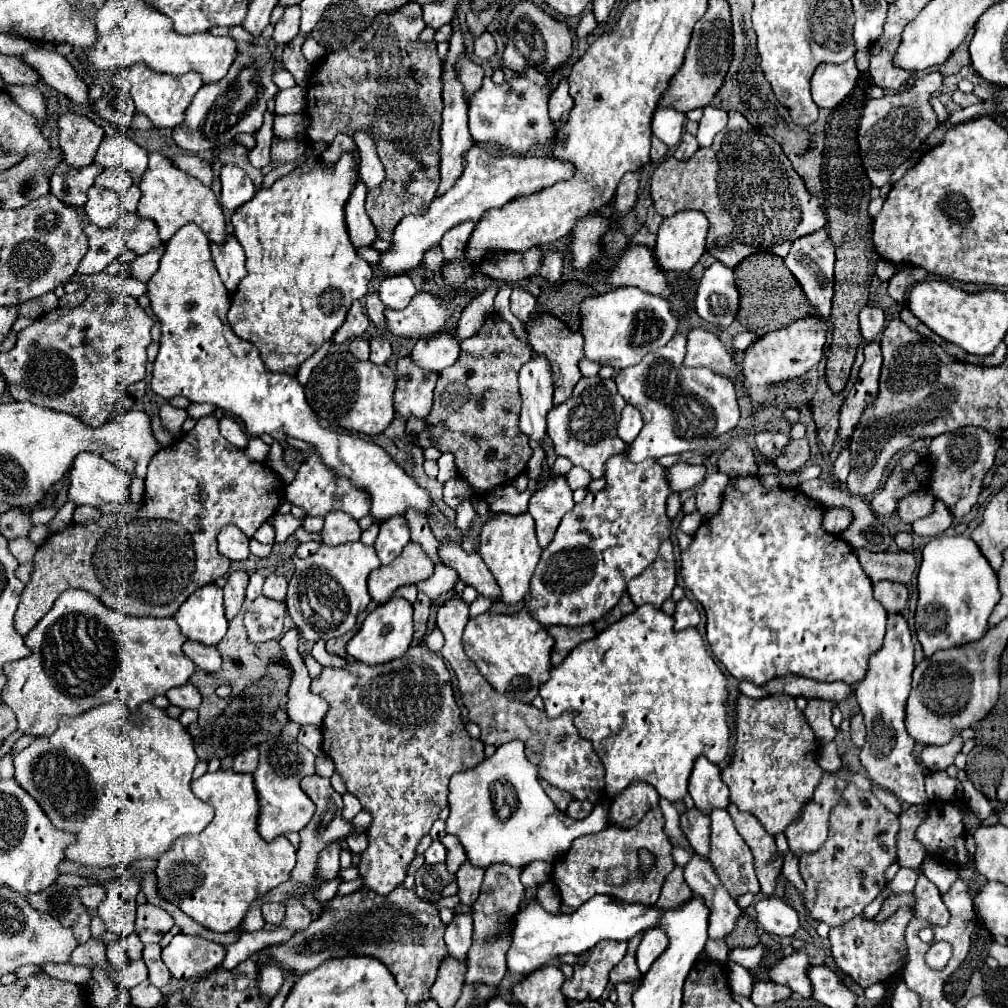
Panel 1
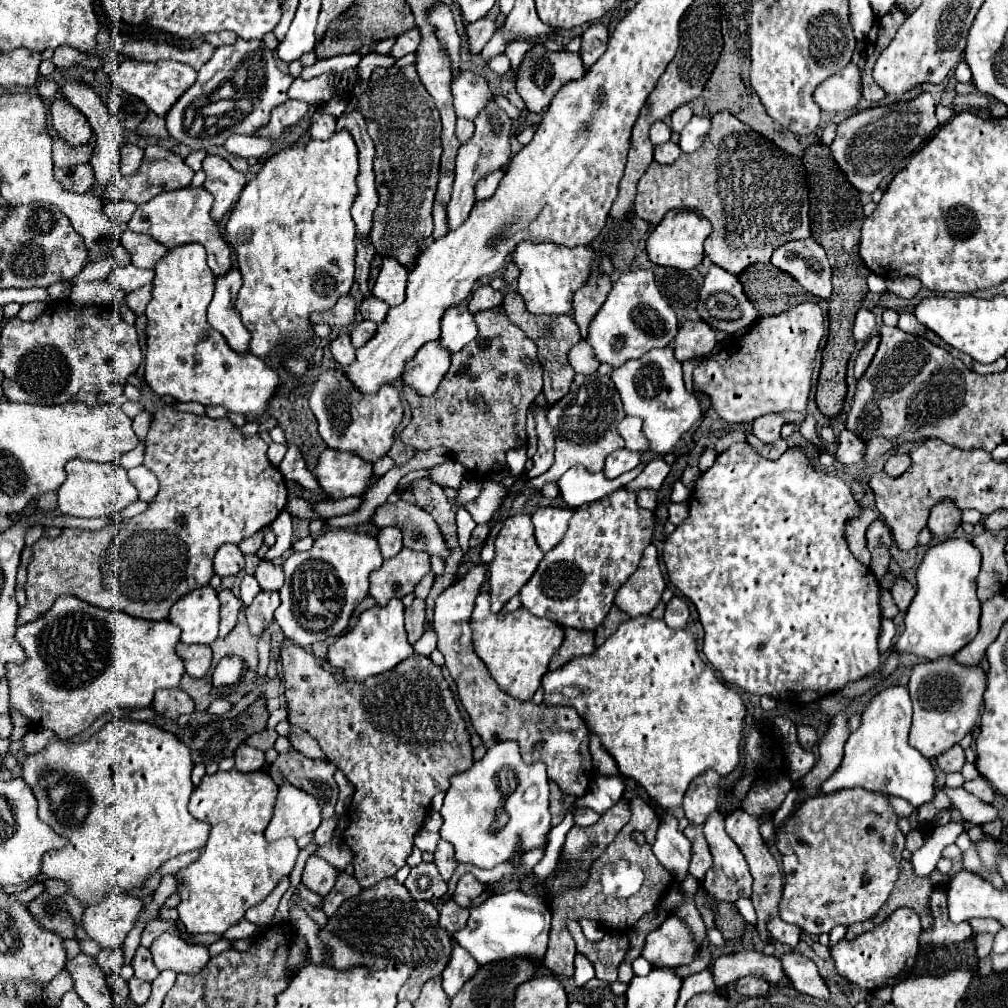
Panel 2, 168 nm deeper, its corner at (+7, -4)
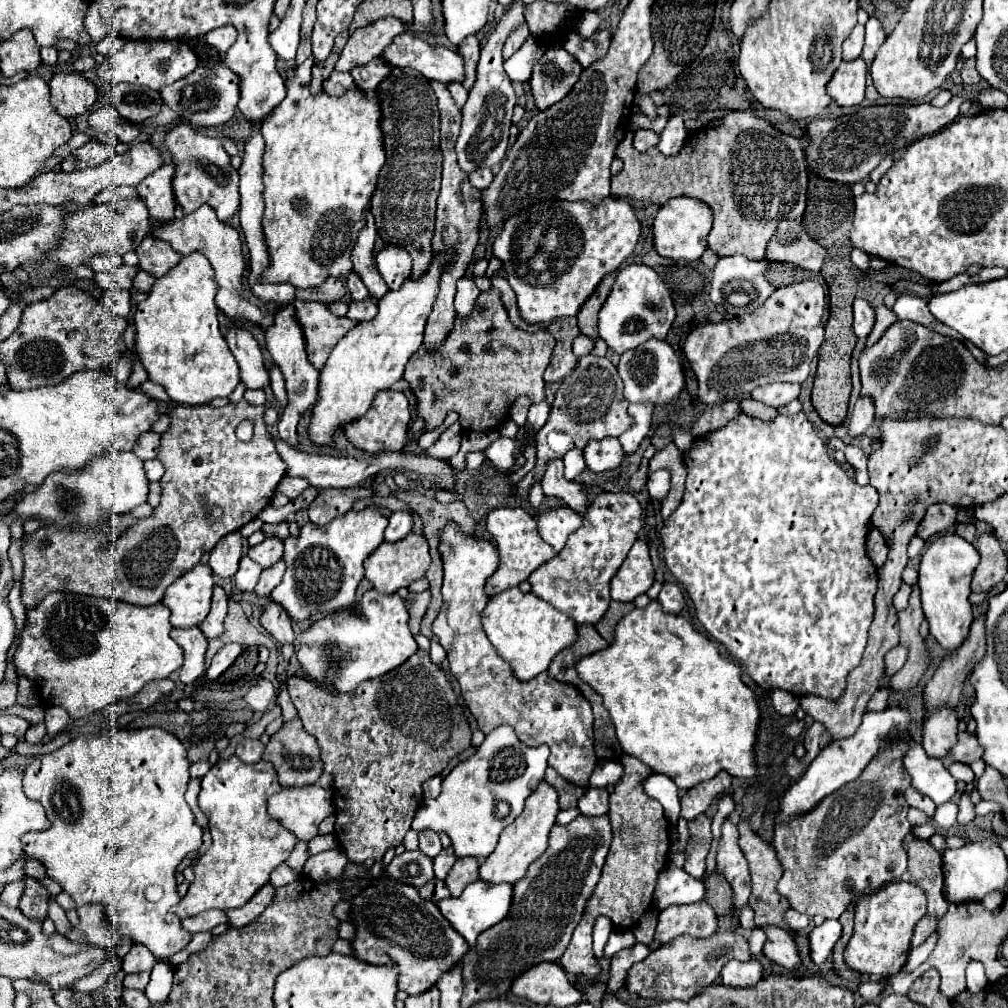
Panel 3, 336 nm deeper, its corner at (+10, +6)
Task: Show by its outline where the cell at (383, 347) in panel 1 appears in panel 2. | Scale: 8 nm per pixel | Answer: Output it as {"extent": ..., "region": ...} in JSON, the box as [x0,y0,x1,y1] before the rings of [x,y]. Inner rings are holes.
{"extent":[351,320,377,348],"region":[[[363,320],[363,322],[355,324],[353,330],[351,330],[351,342],[353,342],[353,346],[355,348],[357,346],[363,346],[369,338],[373,338],[375,330],[377,330],[377,324],[375,322],[369,322],[369,320]]]}

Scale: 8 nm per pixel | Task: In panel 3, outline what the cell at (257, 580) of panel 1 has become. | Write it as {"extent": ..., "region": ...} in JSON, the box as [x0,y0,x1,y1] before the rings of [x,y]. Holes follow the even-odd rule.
{"extent":[234,556,262,594],"region":[[[244,556],[244,558],[240,560],[238,572],[234,574],[234,582],[236,582],[236,586],[238,586],[242,592],[250,594],[250,592],[254,592],[254,588],[256,588],[256,584],[258,584],[260,572],[262,572],[262,568],[260,568],[254,560],[250,560],[248,556]]]}

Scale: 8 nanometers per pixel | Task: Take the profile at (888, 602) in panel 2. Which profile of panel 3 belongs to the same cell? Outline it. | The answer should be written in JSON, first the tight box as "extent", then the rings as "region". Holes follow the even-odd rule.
{"extent":[892,584,910,610],"region":[[[902,584],[900,590],[896,592],[896,596],[892,598],[892,604],[896,610],[904,610],[906,604],[908,604],[908,596],[910,596],[910,586],[908,584]]]}

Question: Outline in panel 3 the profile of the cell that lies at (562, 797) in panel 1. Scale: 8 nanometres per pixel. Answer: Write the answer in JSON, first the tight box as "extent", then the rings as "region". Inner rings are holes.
{"extent":[544,768,584,810],"region":[[[552,768],[546,770],[546,778],[544,778],[550,786],[554,786],[554,790],[558,792],[558,800],[560,800],[560,810],[568,810],[568,808],[576,808],[578,798],[584,794],[582,786],[570,784],[568,780],[562,780],[562,776],[558,776]]]}

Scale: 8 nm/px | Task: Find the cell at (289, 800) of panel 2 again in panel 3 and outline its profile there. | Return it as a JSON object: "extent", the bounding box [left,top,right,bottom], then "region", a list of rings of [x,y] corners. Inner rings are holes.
{"extent":[268,786,334,842],"region":[[[318,786],[282,788],[268,800],[268,816],[308,842],[318,834],[318,824],[334,812],[332,794]]]}

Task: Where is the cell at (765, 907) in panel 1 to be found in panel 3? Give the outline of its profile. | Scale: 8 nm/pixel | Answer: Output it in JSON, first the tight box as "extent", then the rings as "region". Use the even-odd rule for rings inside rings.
{"extent":[784,908,810,932],"region":[[[790,908],[784,914],[784,922],[790,928],[790,932],[798,932],[798,930],[802,930],[802,928],[806,928],[810,924],[810,918],[806,914],[800,914],[800,912],[796,912],[796,910]]]}

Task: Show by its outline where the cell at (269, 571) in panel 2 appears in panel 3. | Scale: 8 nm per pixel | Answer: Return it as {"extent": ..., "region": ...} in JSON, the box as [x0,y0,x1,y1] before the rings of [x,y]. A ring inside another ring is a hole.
{"extent":[248,538,284,568],"region":[[[266,538],[262,544],[252,546],[252,548],[248,550],[248,556],[250,556],[256,564],[260,564],[262,568],[270,568],[270,566],[274,566],[278,560],[282,560],[282,556],[284,556],[282,552],[284,552],[284,544],[282,544],[280,538]]]}

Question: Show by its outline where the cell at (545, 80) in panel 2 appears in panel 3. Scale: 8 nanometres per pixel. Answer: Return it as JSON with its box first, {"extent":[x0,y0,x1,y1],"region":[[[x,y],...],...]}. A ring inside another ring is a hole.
{"extent":[528,48,582,110],"region":[[[548,48],[546,54],[534,64],[532,76],[528,80],[530,94],[540,110],[550,108],[560,102],[574,82],[578,80],[582,66],[564,48]]]}

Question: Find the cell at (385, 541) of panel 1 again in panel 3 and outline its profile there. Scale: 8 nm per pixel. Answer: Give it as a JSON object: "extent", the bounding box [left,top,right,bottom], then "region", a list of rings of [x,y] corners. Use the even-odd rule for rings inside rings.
{"extent":[384,512,412,542],"region":[[[394,512],[388,520],[390,522],[388,522],[388,528],[386,528],[386,534],[384,534],[386,542],[398,542],[406,534],[412,532],[412,516],[410,516],[410,512]]]}

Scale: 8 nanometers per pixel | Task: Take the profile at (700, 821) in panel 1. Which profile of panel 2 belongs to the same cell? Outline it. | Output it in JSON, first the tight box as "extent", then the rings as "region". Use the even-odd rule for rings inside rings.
{"extent":[683,824,713,882],"region":[[[689,824],[683,832],[687,836],[687,840],[691,842],[691,864],[689,864],[689,874],[695,876],[699,882],[703,882],[707,870],[713,864],[707,840],[703,836],[703,826],[693,826]]]}

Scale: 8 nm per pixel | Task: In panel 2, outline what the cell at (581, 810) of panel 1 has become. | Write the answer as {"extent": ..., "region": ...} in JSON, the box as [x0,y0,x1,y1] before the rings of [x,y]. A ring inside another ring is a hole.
{"extent":[575,808,601,826],"region":[[[579,808],[579,810],[575,812],[575,824],[577,824],[577,826],[591,826],[591,824],[595,824],[599,818],[601,818],[601,816],[599,816],[597,812],[593,812],[591,808]]]}

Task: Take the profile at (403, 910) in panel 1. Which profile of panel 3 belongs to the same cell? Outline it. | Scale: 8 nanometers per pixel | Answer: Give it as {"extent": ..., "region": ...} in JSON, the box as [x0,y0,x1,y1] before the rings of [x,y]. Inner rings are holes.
{"extent":[350,876,468,994],"region":[[[386,876],[350,900],[350,924],[354,926],[354,938],[350,940],[354,956],[368,964],[396,962],[400,968],[398,990],[406,994],[420,994],[432,988],[468,952],[466,940],[454,932],[434,902],[422,898],[414,886],[398,884]]]}

